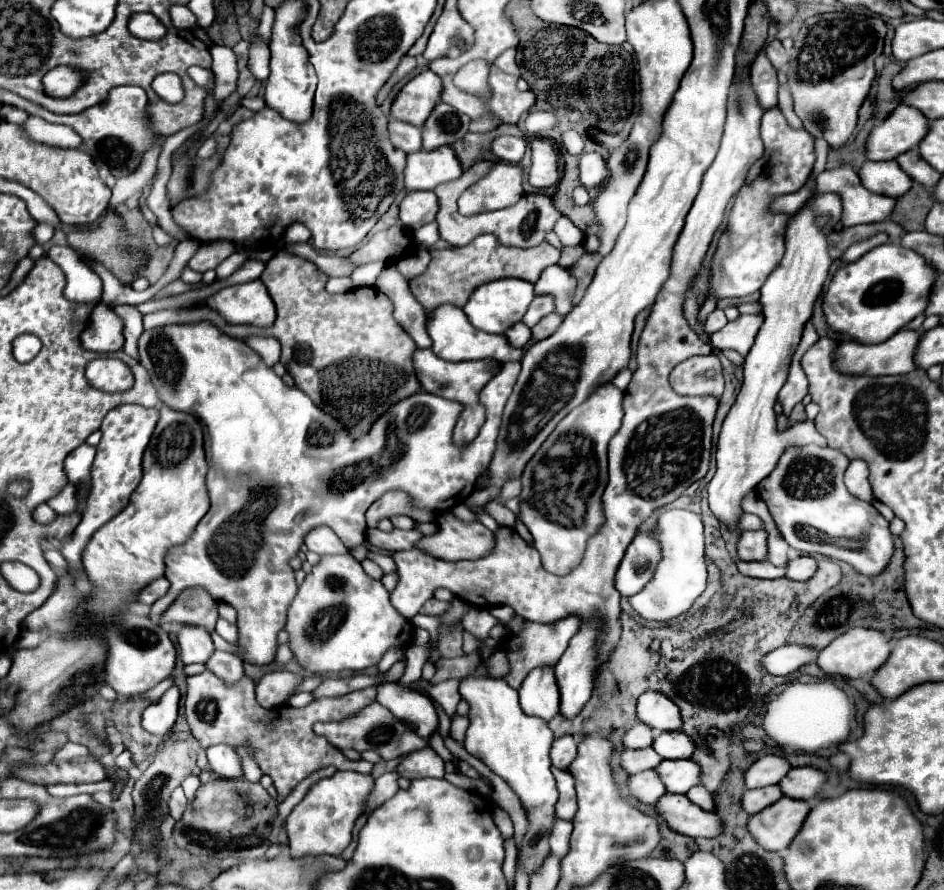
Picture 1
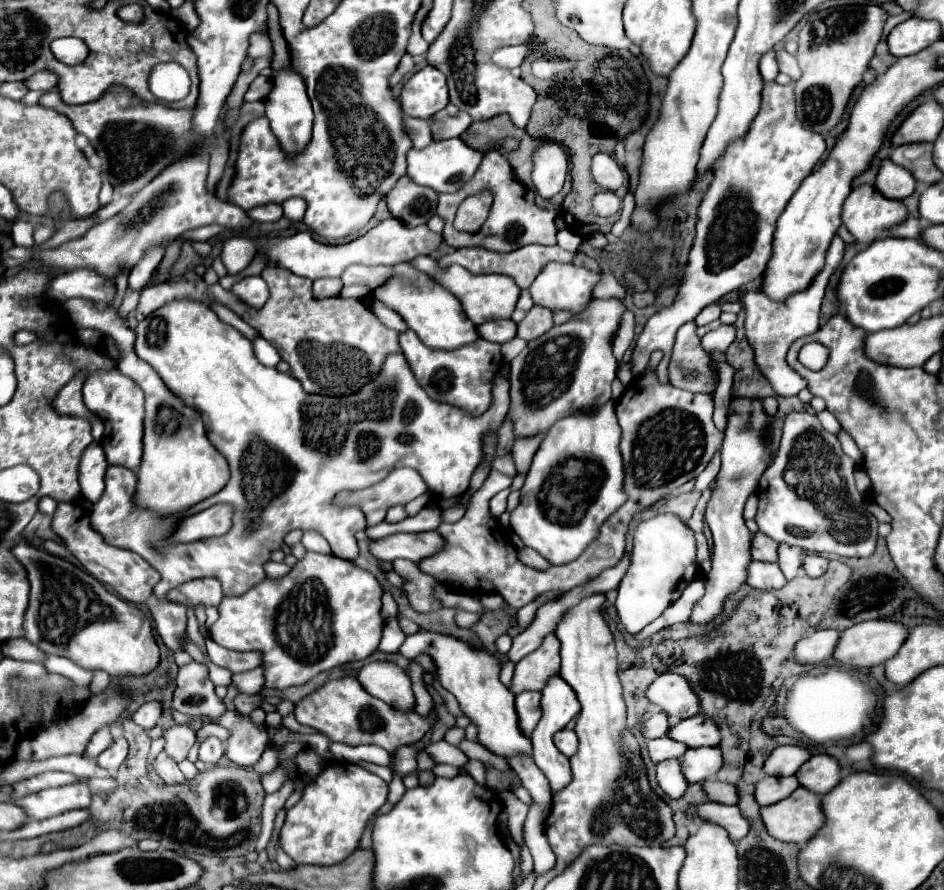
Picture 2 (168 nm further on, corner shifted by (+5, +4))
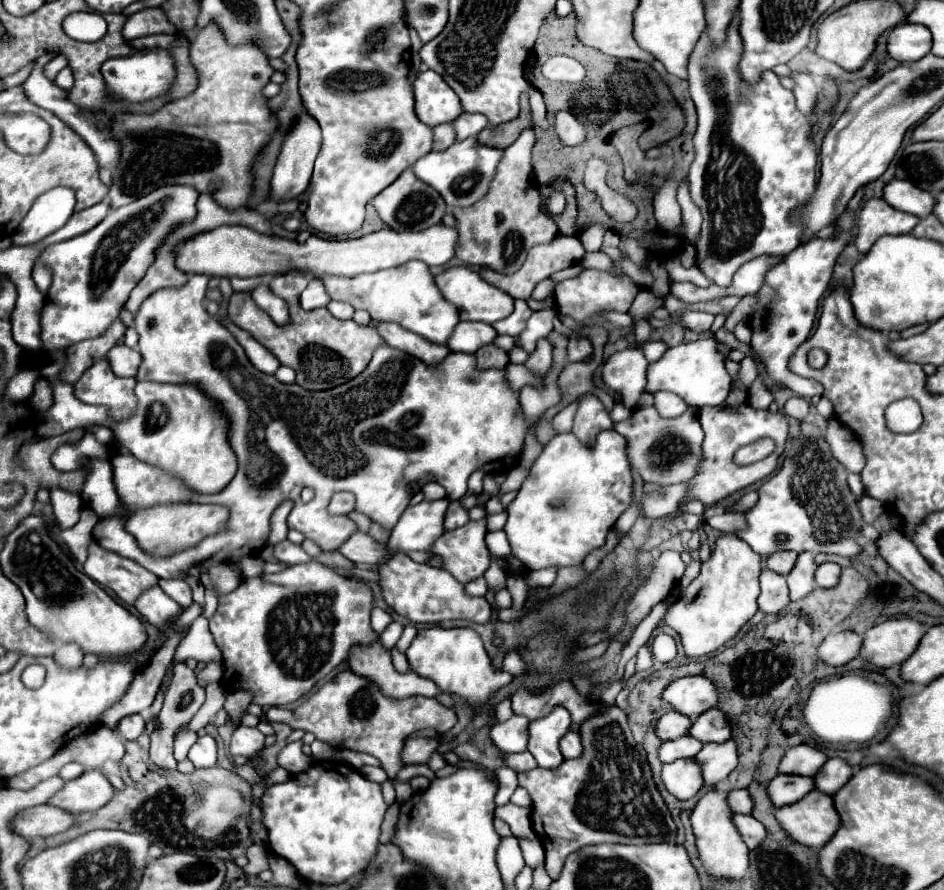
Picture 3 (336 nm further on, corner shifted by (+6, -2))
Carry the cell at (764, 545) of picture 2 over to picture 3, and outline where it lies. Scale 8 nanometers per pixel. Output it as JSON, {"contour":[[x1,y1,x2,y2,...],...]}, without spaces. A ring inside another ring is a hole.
{"contour":[[778,551,776,555,770,555,766,559,766,567,780,573,780,575,788,575,792,571,796,559,798,559,796,551]]}

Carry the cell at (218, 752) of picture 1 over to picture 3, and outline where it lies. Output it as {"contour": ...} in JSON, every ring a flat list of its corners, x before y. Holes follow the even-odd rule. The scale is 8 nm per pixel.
{"contour":[[210,735,198,737,198,741,188,751,188,759,194,767,214,767,216,765,216,741]]}

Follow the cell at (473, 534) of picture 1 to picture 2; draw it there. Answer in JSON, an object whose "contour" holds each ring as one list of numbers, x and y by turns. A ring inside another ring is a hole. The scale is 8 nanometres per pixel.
{"contour":[[439,531,425,533,397,533,371,543,371,553,383,561,395,561,399,557,409,561,419,561,435,555,445,545]]}

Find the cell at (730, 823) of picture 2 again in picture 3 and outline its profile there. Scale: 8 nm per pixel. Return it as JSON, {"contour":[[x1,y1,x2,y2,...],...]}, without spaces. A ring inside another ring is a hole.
{"contour":[[734,815,734,823,736,823,740,835,744,837,748,849,756,849,764,841,766,827,752,815]]}

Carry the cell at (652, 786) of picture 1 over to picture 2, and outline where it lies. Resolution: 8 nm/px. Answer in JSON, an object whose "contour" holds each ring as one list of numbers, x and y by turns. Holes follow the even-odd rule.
{"contour":[[667,759,655,765,655,777,659,787,671,797,671,799,679,799,685,789,687,789,687,781,685,777,681,777,681,767,677,759]]}

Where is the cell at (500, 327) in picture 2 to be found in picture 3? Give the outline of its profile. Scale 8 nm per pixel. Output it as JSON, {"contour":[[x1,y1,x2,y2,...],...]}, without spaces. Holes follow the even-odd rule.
{"contour":[[462,321,454,327,446,347,450,351,462,351,462,353,476,353,482,345,492,343,496,337,496,331,486,323,470,323]]}

